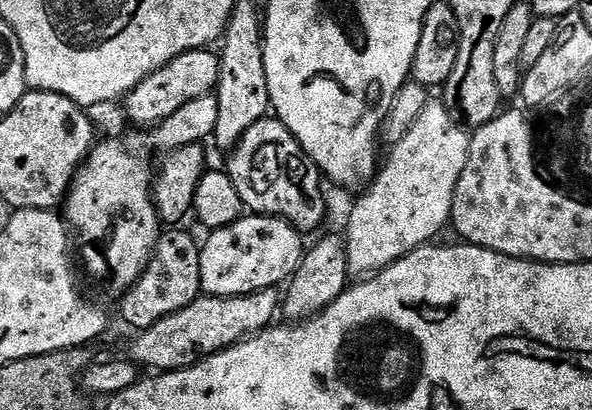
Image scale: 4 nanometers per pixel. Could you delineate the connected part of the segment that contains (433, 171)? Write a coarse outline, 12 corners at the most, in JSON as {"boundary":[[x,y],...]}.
{"boundary":[[427,100],[346,218],[354,276],[447,229],[471,135]]}

